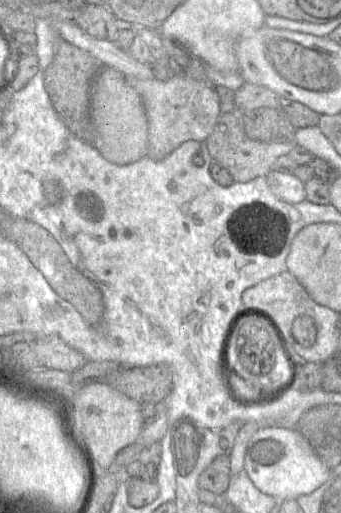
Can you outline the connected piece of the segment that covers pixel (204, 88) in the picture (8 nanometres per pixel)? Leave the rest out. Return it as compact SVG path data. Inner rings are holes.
M126 75L127 83L141 97L148 120L147 157L160 161L188 140L206 141L221 115L219 98L208 82L186 75L173 75L167 81L140 80Z

